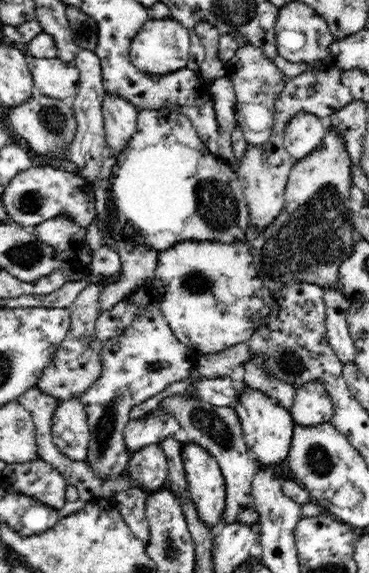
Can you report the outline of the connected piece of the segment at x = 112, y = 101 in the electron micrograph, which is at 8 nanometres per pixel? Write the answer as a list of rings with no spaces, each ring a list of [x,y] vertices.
[[[107,94],[103,99],[102,114],[106,131],[106,153],[118,156],[127,148],[136,132],[138,109],[119,96]]]

